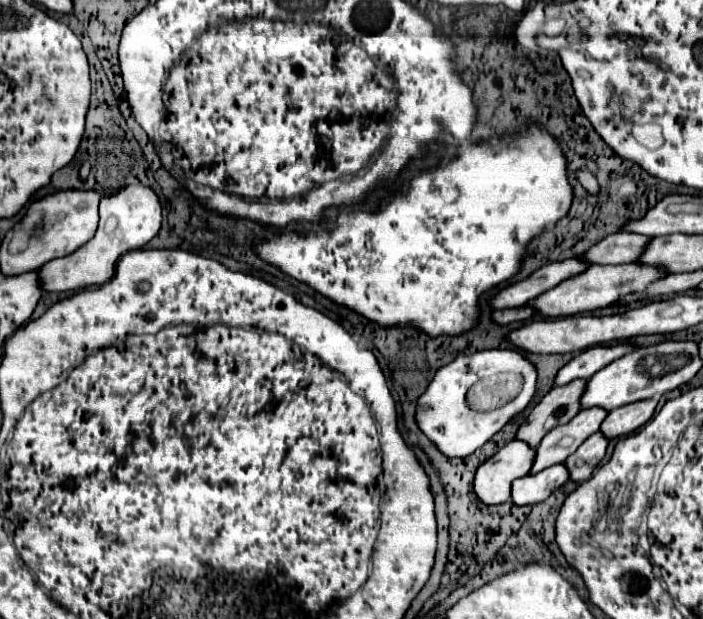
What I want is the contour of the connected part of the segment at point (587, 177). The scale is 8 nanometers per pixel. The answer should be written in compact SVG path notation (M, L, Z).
M582 170L582 172L576 172L576 178L578 178L578 182L586 188L586 192L588 194L592 194L592 196L596 196L598 192L600 192L600 184L598 184L598 180L588 172L588 170Z

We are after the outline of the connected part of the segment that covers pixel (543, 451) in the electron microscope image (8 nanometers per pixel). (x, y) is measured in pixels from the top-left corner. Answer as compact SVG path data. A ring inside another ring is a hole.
M588 408L580 410L568 424L556 426L542 438L536 458L534 458L534 468L530 472L540 472L552 464L564 462L574 450L594 432L600 430L602 420L608 416L606 410L602 408Z

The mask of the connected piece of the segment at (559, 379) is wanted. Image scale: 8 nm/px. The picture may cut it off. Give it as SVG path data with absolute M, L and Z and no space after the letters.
M622 342L622 344L610 344L610 346L594 346L590 350L584 350L576 358L572 358L564 368L560 368L556 376L556 384L568 384L574 378L590 378L598 370L602 370L606 364L612 364L622 354L628 354L630 350L636 350L636 344Z

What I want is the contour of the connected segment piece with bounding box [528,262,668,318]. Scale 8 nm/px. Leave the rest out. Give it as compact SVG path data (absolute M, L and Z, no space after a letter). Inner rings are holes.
M620 264L620 266L590 266L584 274L568 278L564 282L560 282L556 288L552 288L550 292L544 292L542 296L538 296L536 300L530 300L528 304L534 306L538 310L538 314L542 316L550 316L550 318L562 318L562 316L574 316L574 314L584 314L584 312L592 312L598 308L606 308L616 304L622 296L626 294L636 294L642 292L646 286L666 278L668 272L666 268L646 268L646 264Z

